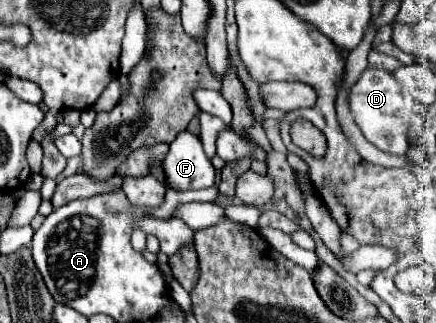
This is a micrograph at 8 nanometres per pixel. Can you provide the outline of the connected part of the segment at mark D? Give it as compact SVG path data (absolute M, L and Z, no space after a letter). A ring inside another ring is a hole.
M367 67L361 77L355 81L351 87L351 97L349 97L349 109L359 125L361 133L369 143L373 143L377 149L389 153L389 155L405 155L409 149L405 129L401 127L401 119L405 115L403 111L403 95L401 95L401 85L393 79L389 71L383 69L373 69Z

